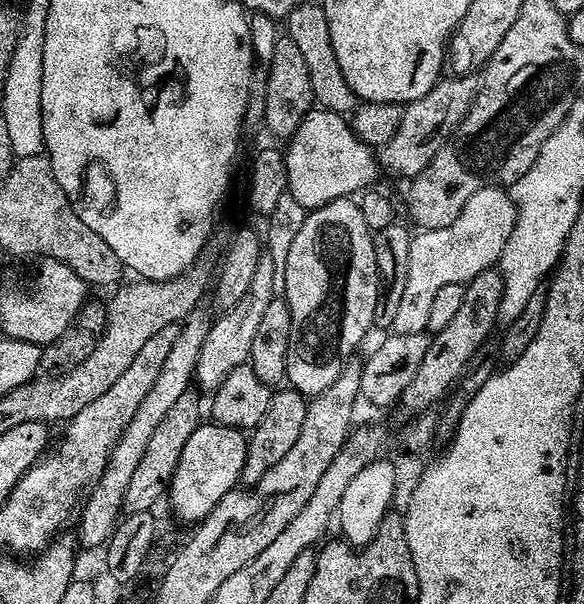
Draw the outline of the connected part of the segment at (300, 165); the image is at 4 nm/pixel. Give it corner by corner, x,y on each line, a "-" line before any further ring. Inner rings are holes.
323,107
313,108
288,139
284,154
288,192
306,211
368,189
381,172
374,149
360,141
348,119

